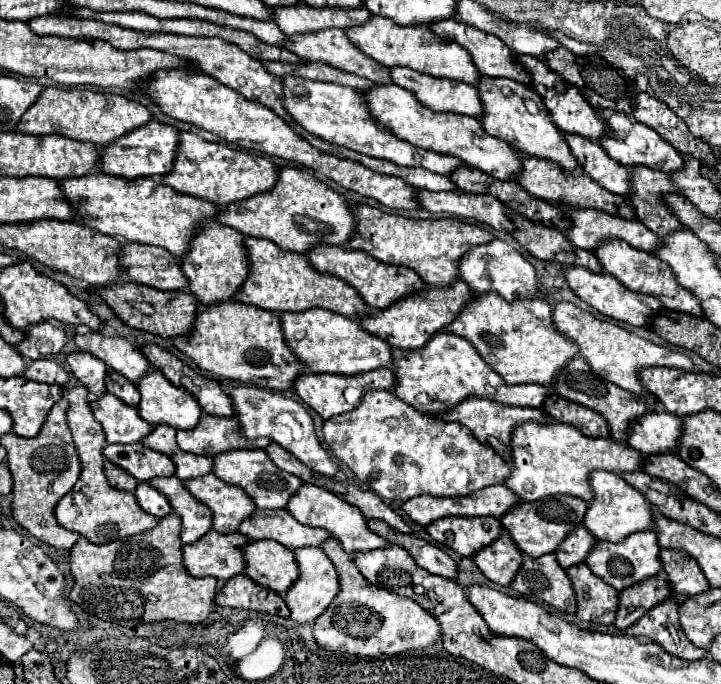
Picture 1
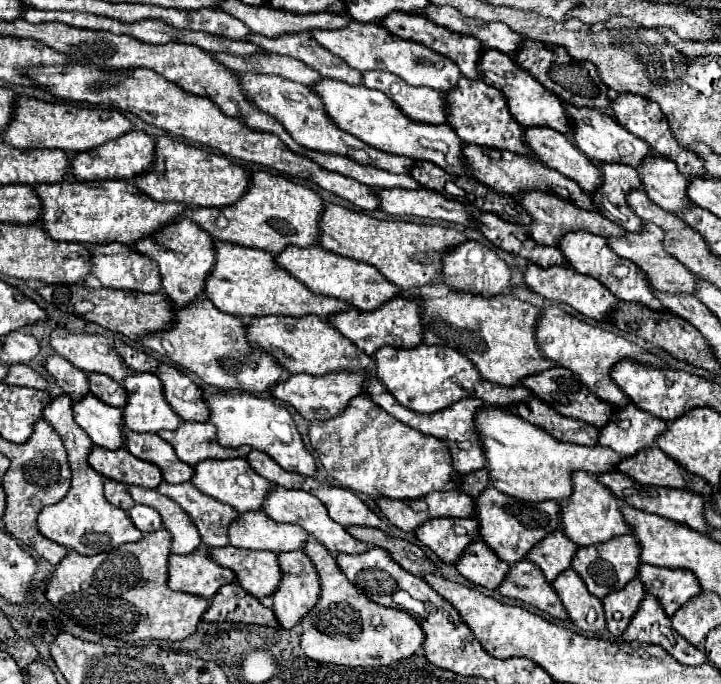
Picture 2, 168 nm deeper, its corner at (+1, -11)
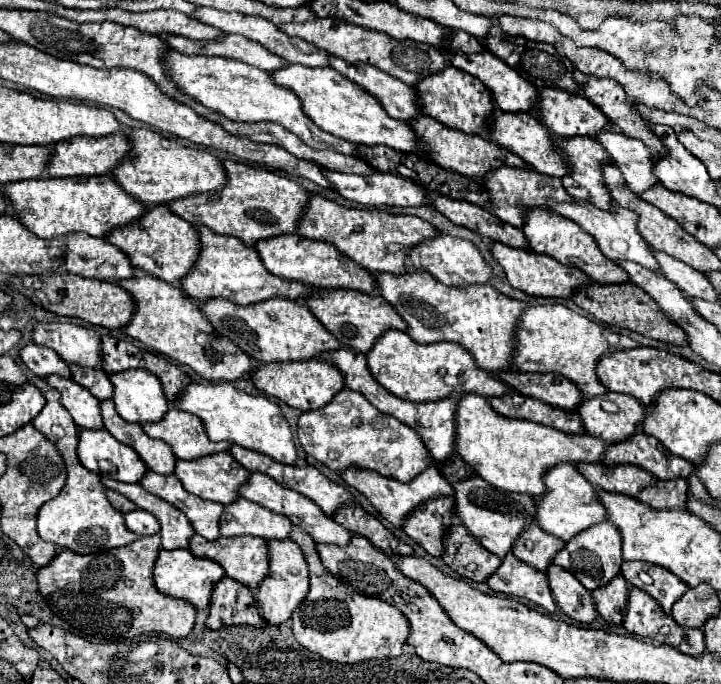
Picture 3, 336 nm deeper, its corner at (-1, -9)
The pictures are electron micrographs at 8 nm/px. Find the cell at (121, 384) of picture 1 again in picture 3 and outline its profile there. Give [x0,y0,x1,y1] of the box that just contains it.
[71,365,113,401]

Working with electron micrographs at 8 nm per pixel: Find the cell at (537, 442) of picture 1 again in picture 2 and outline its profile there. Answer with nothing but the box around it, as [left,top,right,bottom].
[475,405,619,501]

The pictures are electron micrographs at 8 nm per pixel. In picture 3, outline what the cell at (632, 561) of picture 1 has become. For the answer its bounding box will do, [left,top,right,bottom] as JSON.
[553,521,621,591]

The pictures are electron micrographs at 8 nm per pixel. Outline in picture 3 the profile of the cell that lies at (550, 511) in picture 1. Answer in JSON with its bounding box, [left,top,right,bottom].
[455,477,537,559]

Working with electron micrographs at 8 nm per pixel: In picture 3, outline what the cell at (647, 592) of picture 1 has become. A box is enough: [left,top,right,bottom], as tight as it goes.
[591,575,629,625]

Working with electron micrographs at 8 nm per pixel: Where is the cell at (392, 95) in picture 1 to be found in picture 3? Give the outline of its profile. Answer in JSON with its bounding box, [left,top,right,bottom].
[273,65,425,155]

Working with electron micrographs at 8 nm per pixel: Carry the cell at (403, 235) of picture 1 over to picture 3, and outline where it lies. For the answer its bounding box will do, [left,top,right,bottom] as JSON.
[301,195,439,275]

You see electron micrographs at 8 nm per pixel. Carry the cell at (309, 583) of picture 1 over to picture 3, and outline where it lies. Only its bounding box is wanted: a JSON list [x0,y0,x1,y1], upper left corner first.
[257,539,309,625]

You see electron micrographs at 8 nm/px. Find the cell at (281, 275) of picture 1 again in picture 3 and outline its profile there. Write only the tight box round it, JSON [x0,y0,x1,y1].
[181,227,313,305]

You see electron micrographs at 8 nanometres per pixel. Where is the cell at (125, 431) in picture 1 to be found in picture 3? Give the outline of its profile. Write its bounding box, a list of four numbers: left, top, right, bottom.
[45,377,103,429]

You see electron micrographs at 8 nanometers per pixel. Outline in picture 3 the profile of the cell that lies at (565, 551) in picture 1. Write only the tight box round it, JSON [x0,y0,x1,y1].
[513,525,565,573]

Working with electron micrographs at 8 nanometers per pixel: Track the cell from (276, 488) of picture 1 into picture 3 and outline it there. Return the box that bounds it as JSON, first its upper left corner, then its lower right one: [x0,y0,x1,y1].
[175,453,249,505]

